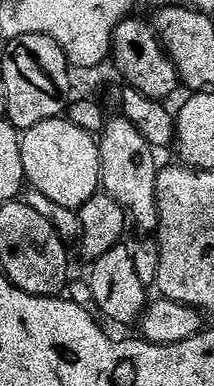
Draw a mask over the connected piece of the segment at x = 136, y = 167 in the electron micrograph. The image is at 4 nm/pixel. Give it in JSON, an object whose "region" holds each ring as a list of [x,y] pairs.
{"region":[[[123,115],[110,116],[99,134],[101,147],[100,188],[125,208],[125,216],[141,235],[157,231],[157,165],[158,154],[143,139],[140,131]]]}

